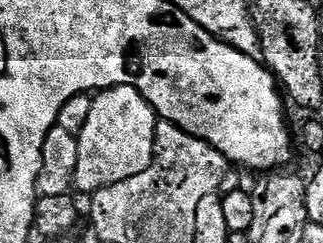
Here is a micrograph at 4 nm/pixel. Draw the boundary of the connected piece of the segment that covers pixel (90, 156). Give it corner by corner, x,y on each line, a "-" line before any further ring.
114,86
111,90
100,90
93,95
92,113
88,116
84,128
78,135
80,157
76,159
76,176
74,190
83,190
86,196
92,196
100,188
108,188
112,184
120,184
120,180
128,180
144,172
154,159
156,144
156,128
160,121
154,109
144,100
144,96
131,86

